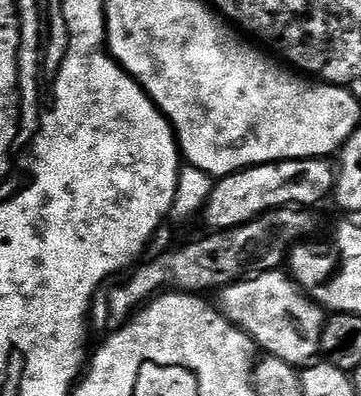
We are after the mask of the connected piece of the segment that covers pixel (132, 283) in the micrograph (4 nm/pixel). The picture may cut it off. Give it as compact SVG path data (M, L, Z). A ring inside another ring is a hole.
M296 205L292 207L280 207L274 211L264 211L258 219L244 223L242 227L236 227L230 231L219 231L206 234L206 239L197 239L194 243L185 243L174 251L165 251L158 259L150 263L142 262L134 266L120 281L113 281L104 289L98 291L96 299L91 308L91 323L104 333L112 332L114 329L125 326L131 316L140 311L150 299L162 294L175 291L186 293L209 293L218 289L228 287L231 283L239 283L255 275L262 275L265 271L276 271L288 260L291 248L300 244L301 239L313 227L313 219L308 210Z

